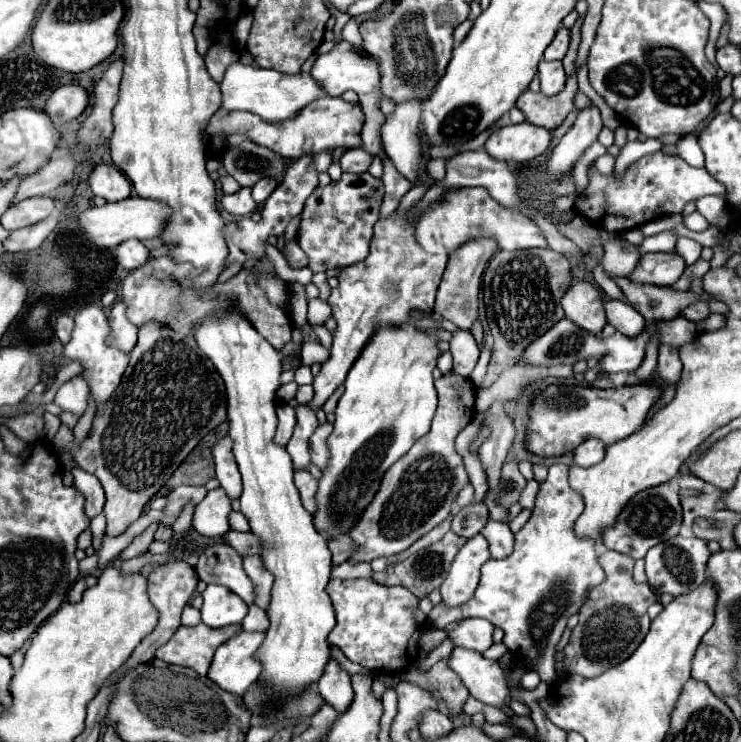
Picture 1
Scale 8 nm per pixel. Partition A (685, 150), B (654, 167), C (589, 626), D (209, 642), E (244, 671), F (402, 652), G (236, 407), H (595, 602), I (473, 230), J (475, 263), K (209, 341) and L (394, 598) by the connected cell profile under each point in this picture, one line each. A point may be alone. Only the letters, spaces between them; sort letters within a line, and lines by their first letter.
A
B
C H
D
E
F L
G K
I
J

